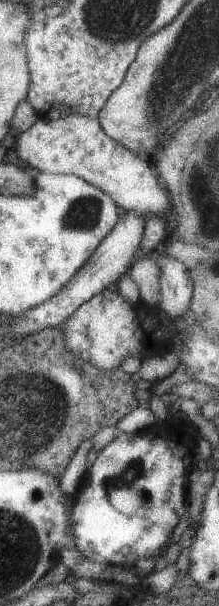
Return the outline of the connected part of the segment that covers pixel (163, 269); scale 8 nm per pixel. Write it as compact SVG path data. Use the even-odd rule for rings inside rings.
M157 251L159 262L160 308L171 320L181 318L190 310L194 286L189 278L187 263L163 256Z

